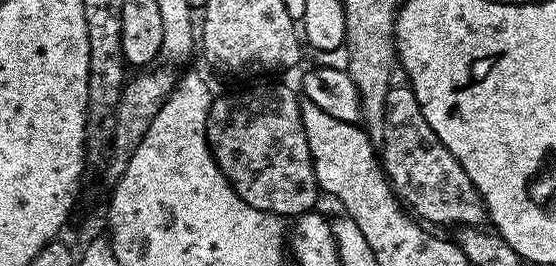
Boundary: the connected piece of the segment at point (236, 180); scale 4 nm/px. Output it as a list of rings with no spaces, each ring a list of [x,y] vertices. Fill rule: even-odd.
[[[262,84],[259,88],[246,88],[243,92],[230,92],[227,96],[215,95],[210,101],[210,113],[206,123],[206,140],[210,143],[210,150],[214,154],[214,161],[218,163],[219,170],[226,175],[228,183],[234,185],[234,193],[244,202],[248,202],[248,206],[252,206],[261,212],[272,212],[279,218],[287,218],[286,216],[297,218],[303,216],[305,212],[311,211],[317,205],[314,203],[317,202],[318,196],[320,197],[318,179],[314,173],[314,159],[308,148],[308,138],[304,132],[300,96],[297,91],[295,92],[290,88],[285,88],[282,84]]]

